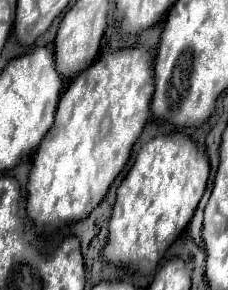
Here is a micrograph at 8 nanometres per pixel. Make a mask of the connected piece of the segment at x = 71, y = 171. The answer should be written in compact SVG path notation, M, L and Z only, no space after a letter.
M128 47L112 53L102 53L90 69L78 75L72 85L64 91L54 125L44 135L36 157L34 167L28 177L28 205L26 211L36 223L38 231L54 229L78 219L84 219L106 195L108 187L116 179L116 175L124 169L132 145L140 137L148 117L150 117L150 101L154 93L154 73L152 73L152 55L148 49Z

